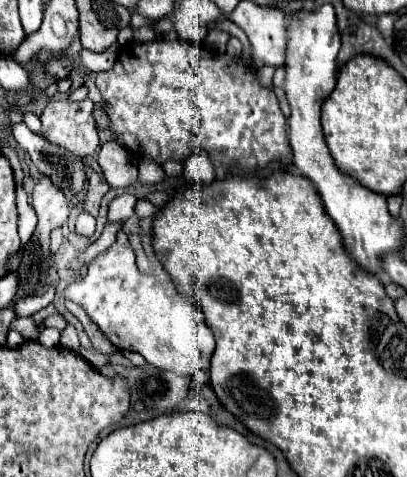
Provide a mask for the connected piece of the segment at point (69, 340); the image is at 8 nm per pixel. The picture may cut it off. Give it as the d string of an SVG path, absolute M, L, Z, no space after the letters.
M67 325L65 331L61 332L60 345L75 351L75 353L79 353L81 343L79 343L79 337L77 337L77 331L73 329L73 325Z

